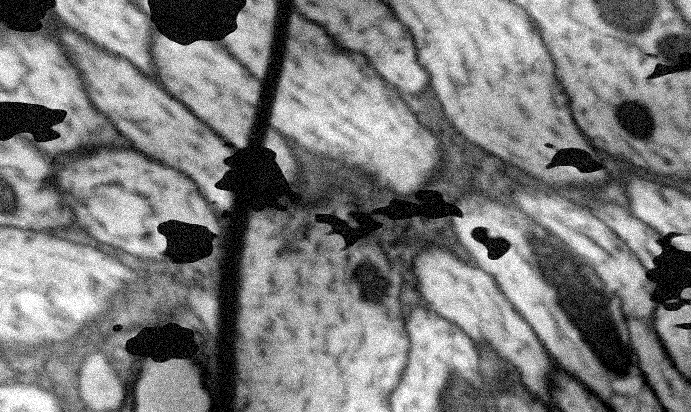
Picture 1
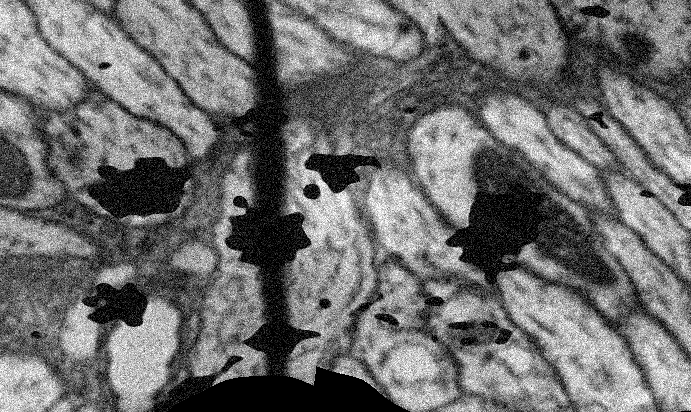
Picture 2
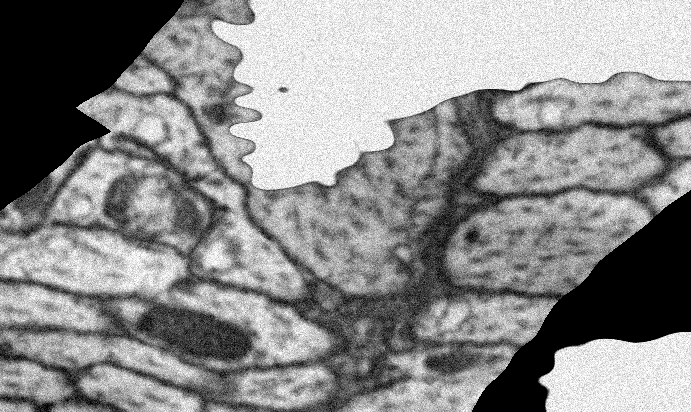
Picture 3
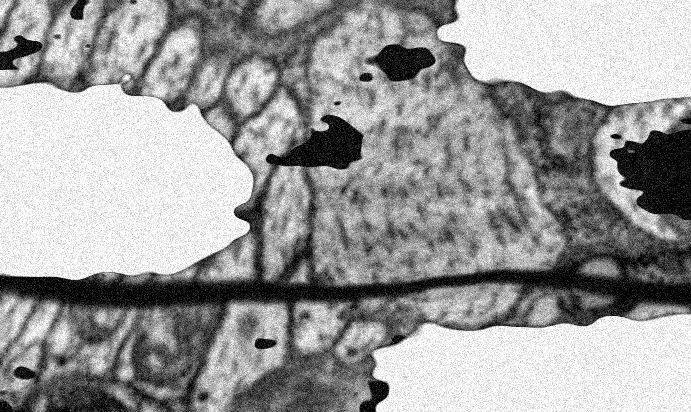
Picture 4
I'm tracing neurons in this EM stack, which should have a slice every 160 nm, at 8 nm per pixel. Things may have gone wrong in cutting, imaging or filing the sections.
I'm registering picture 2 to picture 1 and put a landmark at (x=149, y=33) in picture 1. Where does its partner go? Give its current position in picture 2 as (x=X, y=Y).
(x=141, y=11)

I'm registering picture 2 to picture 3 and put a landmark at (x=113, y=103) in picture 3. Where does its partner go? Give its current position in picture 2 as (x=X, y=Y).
(x=397, y=362)

